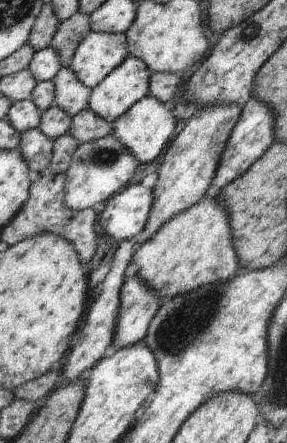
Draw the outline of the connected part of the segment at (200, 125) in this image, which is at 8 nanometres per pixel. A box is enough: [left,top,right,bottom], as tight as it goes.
[132,105,243,248]

